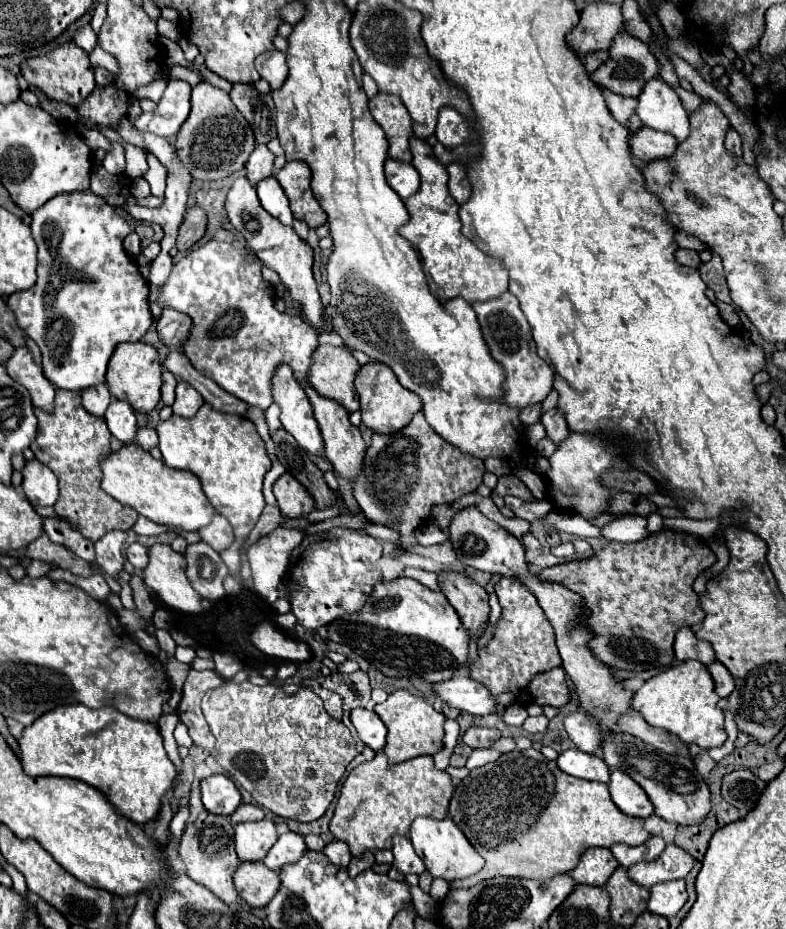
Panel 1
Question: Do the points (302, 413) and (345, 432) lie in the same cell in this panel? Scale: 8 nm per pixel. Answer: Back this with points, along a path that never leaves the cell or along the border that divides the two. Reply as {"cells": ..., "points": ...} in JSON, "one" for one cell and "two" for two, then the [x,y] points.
{"cells":"two","points":[[301,382],[312,404],[313,414],[324,440],[325,449],[322,455]]}

